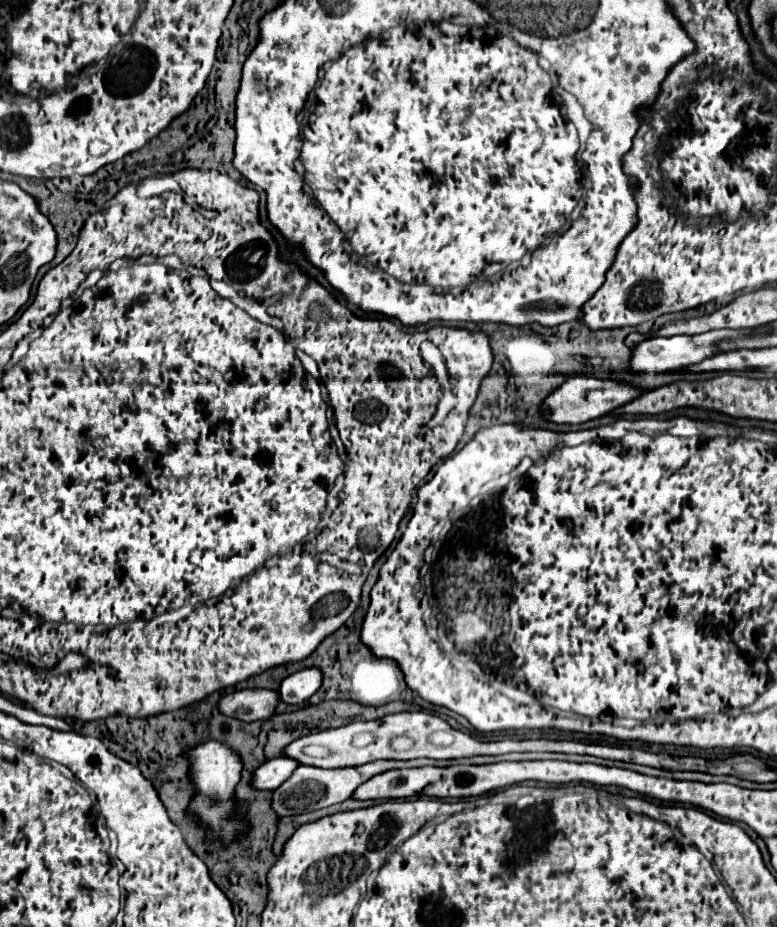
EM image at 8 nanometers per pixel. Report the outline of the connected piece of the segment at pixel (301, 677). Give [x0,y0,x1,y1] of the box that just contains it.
[280,668,322,704]

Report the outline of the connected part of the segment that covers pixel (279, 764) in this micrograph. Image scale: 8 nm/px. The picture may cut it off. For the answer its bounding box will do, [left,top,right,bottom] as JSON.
[252,756,298,790]

